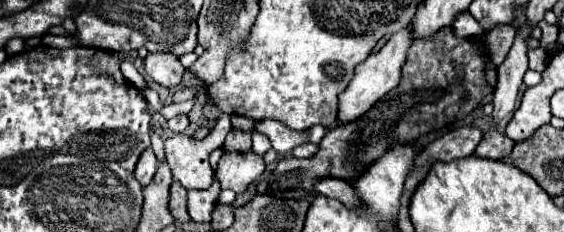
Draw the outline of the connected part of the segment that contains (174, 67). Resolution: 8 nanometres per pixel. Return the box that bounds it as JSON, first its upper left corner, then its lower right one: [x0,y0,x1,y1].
[145,54,185,88]

